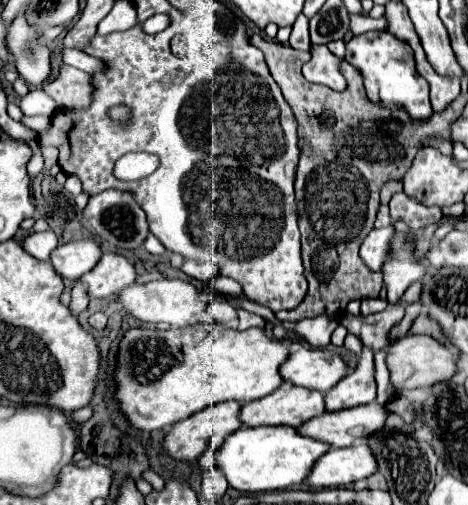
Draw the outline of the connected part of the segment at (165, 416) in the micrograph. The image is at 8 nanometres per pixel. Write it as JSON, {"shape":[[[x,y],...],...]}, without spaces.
{"shape":[[[222,324],[176,330],[130,328],[118,344],[114,398],[128,424],[144,432],[166,428],[218,402],[258,400],[282,386],[278,368],[288,358],[290,344],[268,338],[260,328],[240,332]]]}

